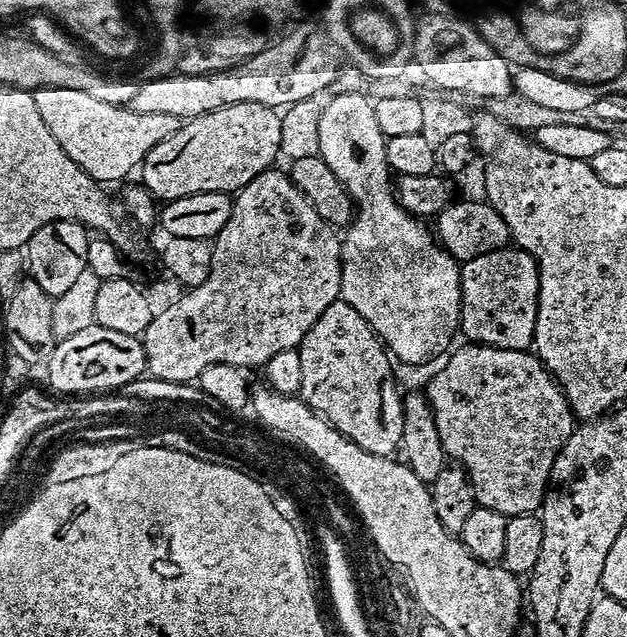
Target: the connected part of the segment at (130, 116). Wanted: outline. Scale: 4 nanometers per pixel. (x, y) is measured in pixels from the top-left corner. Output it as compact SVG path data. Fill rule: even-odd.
M62 87L37 89L32 98L34 107L38 107L38 115L42 115L42 123L46 123L50 135L58 139L58 147L62 147L86 175L101 183L120 181L127 173L135 174L146 155L150 155L158 143L170 139L182 124L178 115L134 111L123 105L102 103L102 99L94 99L83 91L66 91Z

